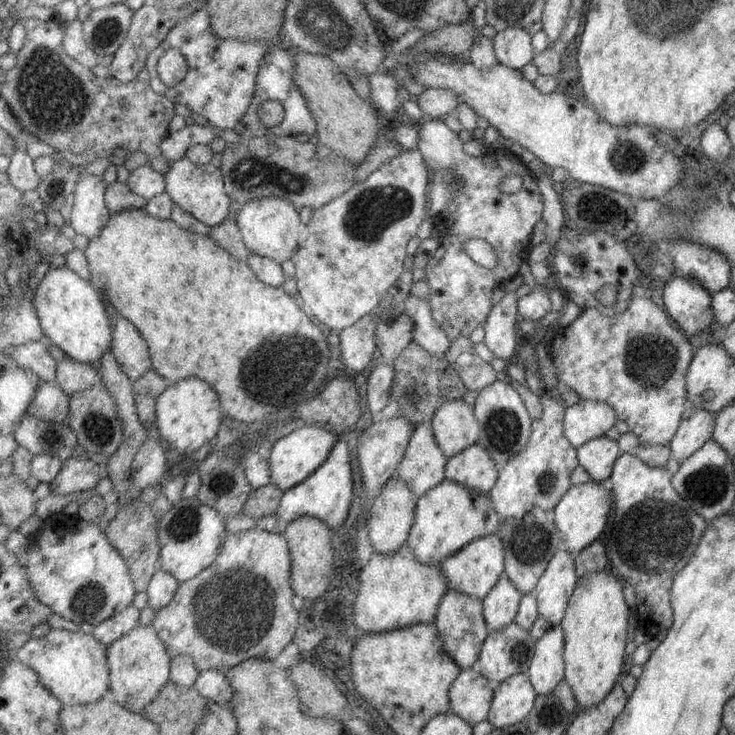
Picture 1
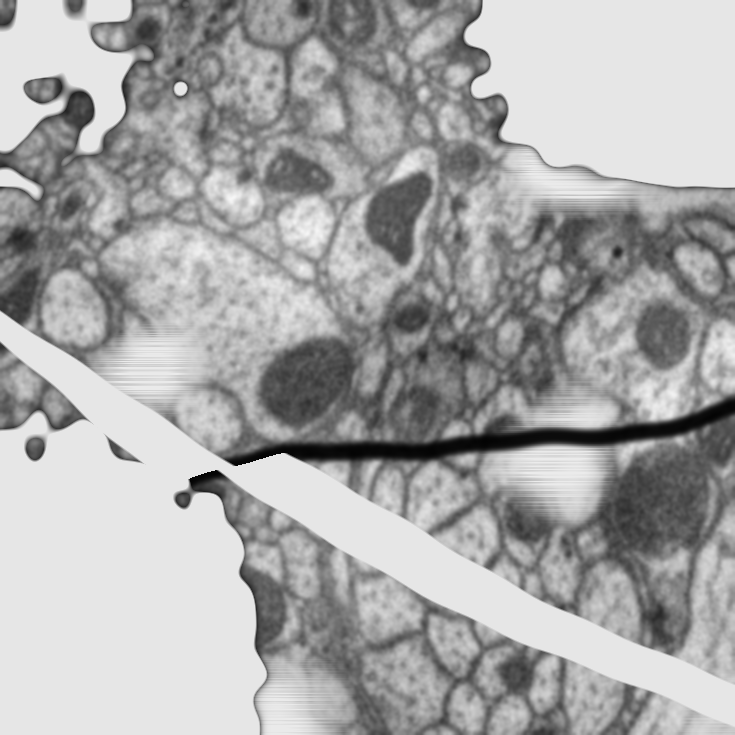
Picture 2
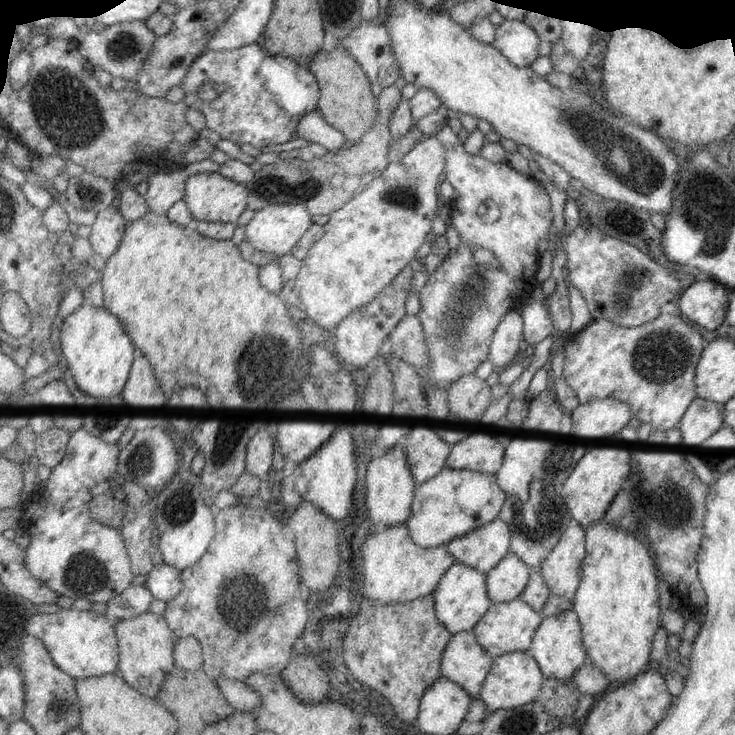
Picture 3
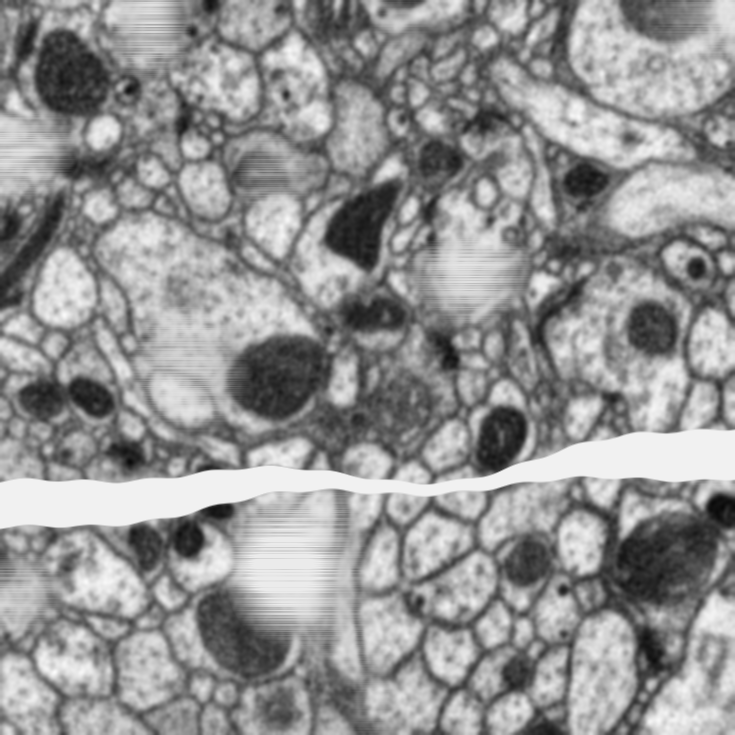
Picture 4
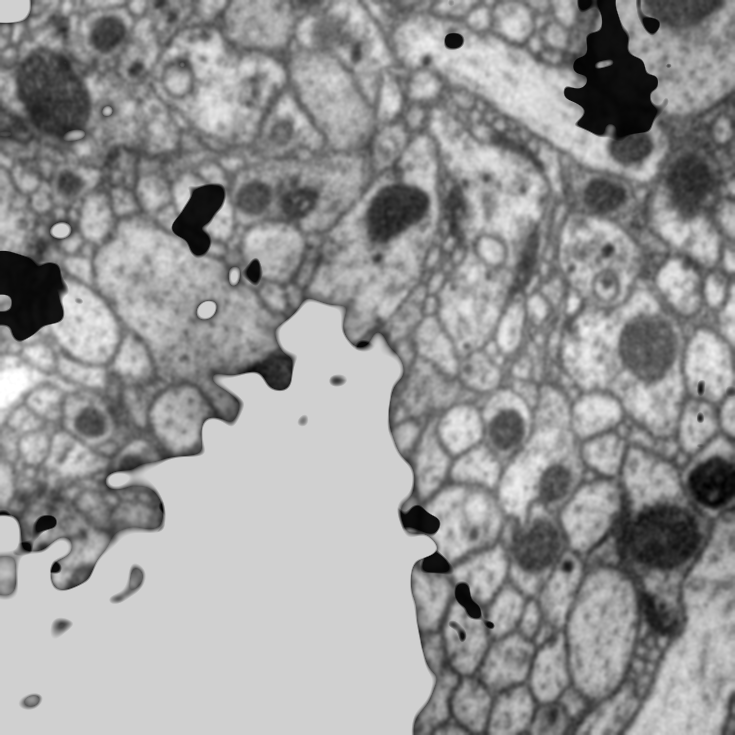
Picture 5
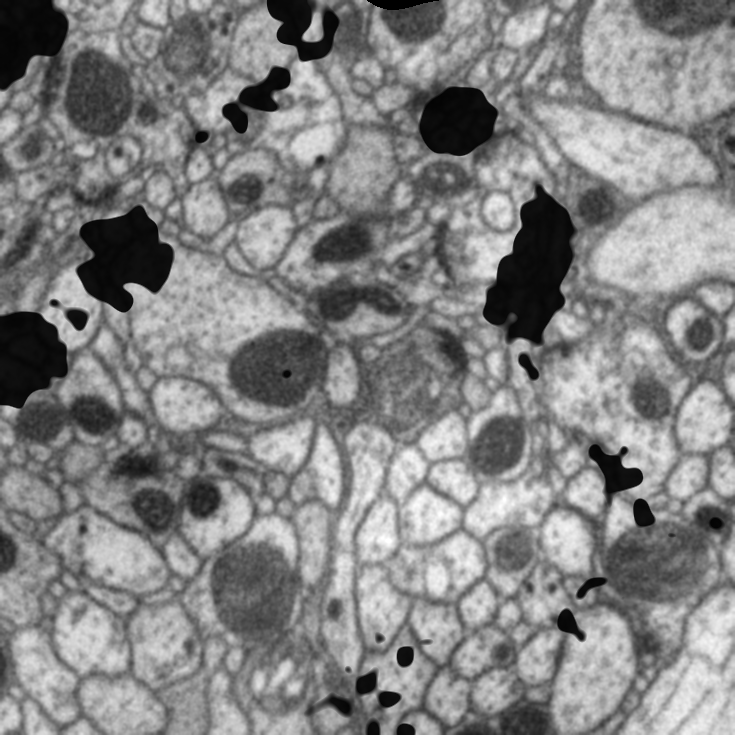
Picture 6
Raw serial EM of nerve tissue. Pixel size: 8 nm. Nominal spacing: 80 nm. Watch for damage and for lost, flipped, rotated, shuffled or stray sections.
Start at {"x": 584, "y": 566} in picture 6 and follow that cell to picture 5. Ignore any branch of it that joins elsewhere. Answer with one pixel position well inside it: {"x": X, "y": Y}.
{"x": 591, "y": 512}

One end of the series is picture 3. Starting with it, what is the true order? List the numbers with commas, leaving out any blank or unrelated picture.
3, 5, 1, 2, 4, 6

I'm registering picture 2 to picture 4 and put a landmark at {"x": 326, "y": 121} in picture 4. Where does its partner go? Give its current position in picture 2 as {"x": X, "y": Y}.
{"x": 350, "y": 120}

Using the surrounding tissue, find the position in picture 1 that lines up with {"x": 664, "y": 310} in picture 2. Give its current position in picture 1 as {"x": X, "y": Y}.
{"x": 652, "y": 343}

